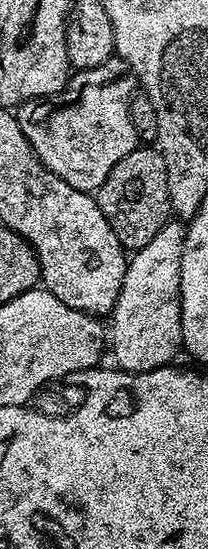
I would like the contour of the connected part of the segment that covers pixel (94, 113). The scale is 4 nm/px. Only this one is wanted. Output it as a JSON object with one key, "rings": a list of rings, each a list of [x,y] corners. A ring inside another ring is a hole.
{"rings":[[[101,65],[71,72],[70,80],[62,92],[37,101],[24,101],[16,109],[20,131],[24,131],[38,162],[60,179],[64,179],[68,187],[76,187],[89,194],[102,186],[104,179],[108,179],[108,171],[112,171],[112,167],[116,167],[116,163],[120,163],[124,155],[128,155],[140,145],[138,133],[132,125],[132,116],[129,114],[132,98],[131,78],[126,76],[127,78],[118,77],[115,81],[106,81],[107,71],[107,66]]]}

